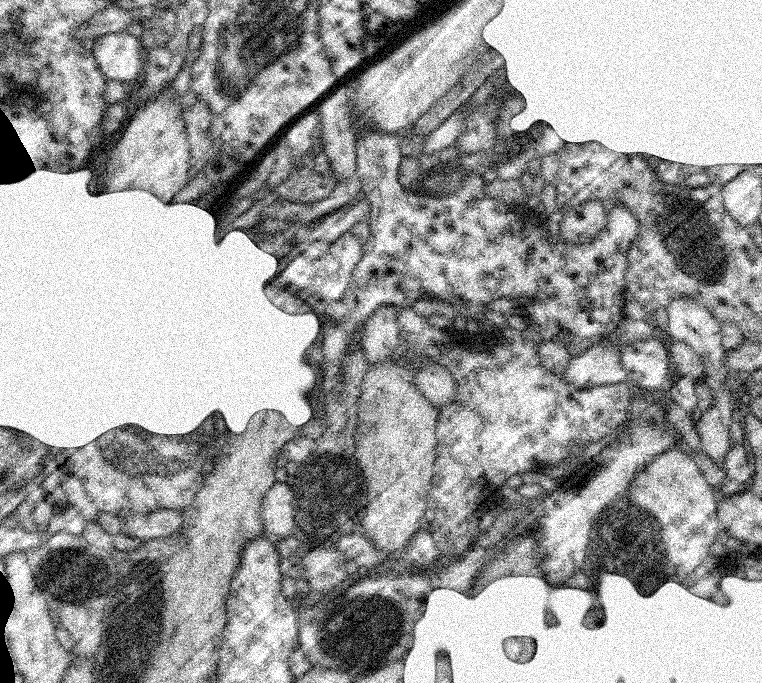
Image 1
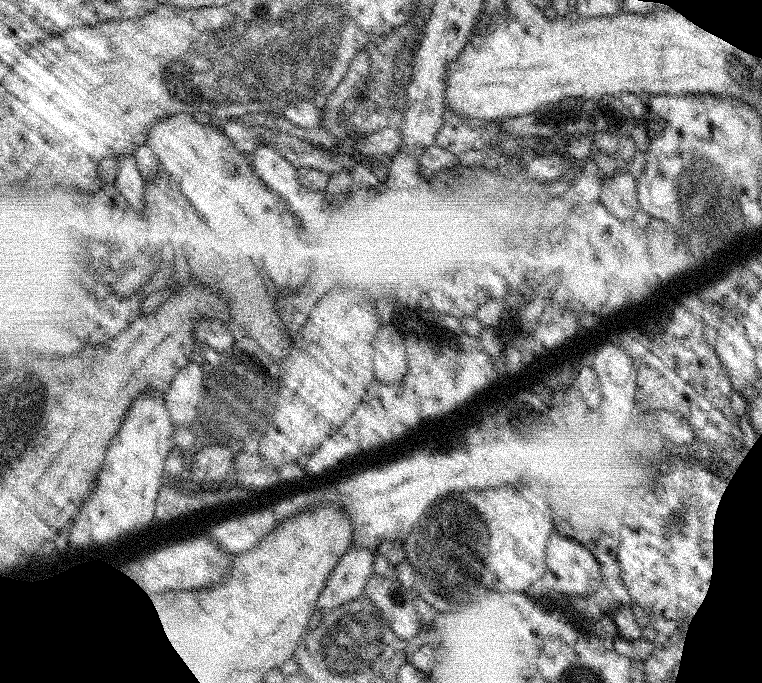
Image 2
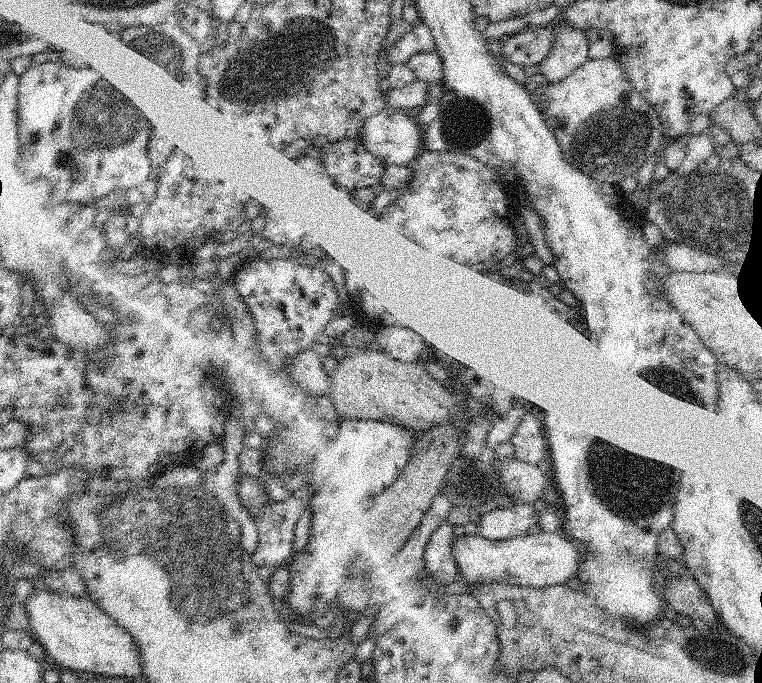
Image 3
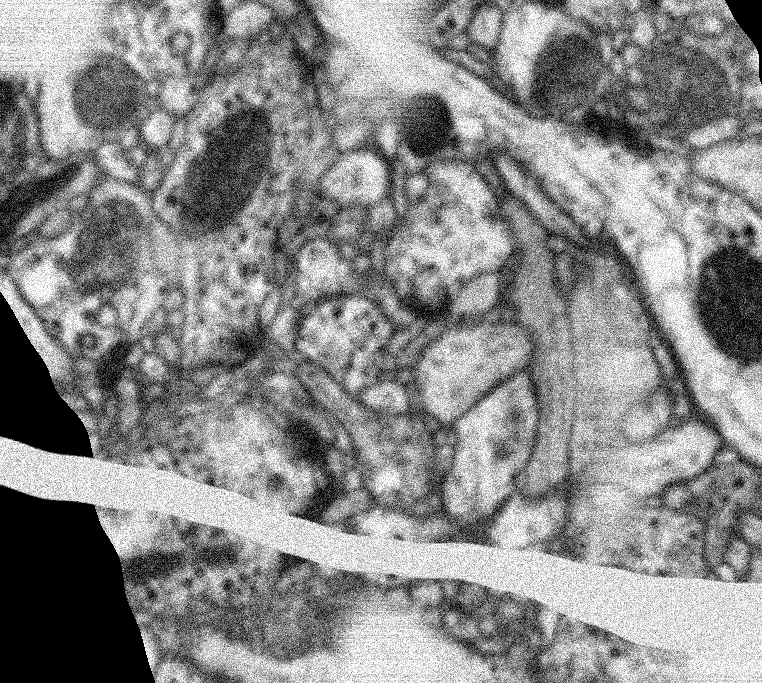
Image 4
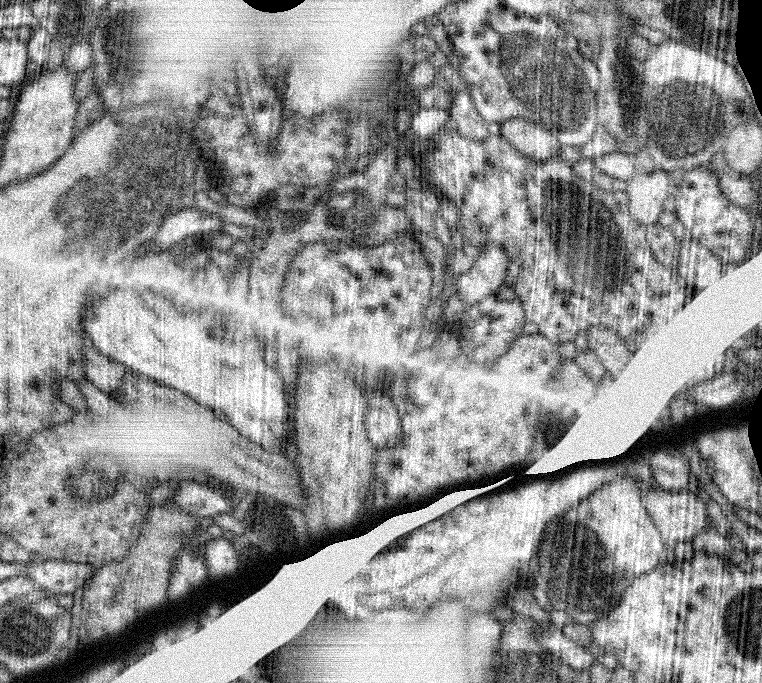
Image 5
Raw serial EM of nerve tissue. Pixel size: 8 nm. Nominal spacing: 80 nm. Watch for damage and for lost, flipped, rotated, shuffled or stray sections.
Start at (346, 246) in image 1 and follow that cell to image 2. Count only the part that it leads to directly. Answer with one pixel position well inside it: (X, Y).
(279, 175)

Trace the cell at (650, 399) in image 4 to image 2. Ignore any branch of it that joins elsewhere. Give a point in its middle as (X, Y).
(182, 399)

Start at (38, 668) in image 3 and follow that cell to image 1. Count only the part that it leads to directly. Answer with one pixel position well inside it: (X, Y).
(120, 56)

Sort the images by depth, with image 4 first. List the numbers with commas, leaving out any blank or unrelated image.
4, 3, 5, 2, 1

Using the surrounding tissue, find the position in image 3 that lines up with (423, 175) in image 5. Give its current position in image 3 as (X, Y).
(179, 250)

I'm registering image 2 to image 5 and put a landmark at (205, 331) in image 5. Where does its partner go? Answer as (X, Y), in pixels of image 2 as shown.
(262, 202)

